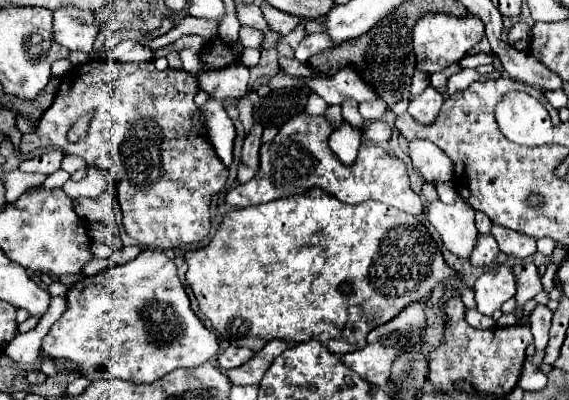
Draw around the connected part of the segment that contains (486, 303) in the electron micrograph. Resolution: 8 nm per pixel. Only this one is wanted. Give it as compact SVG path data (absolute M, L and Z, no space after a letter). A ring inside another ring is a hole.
M506 264L494 266L474 282L476 310L484 316L492 316L494 310L498 310L506 300L514 296L514 292L516 282L512 268Z

